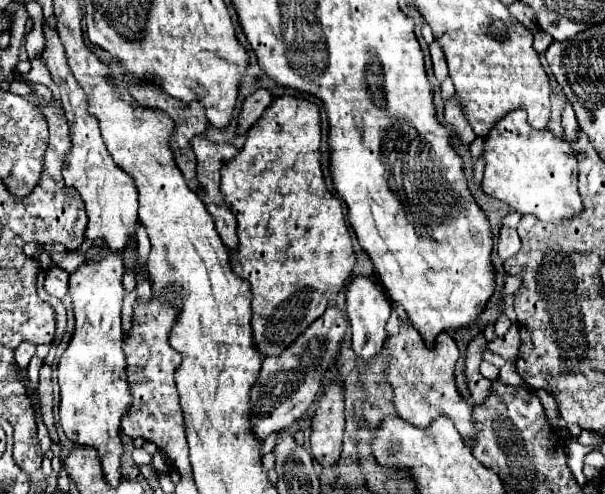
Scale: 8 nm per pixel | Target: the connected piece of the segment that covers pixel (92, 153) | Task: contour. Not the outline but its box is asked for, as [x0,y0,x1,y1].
[43,30,149,280]

